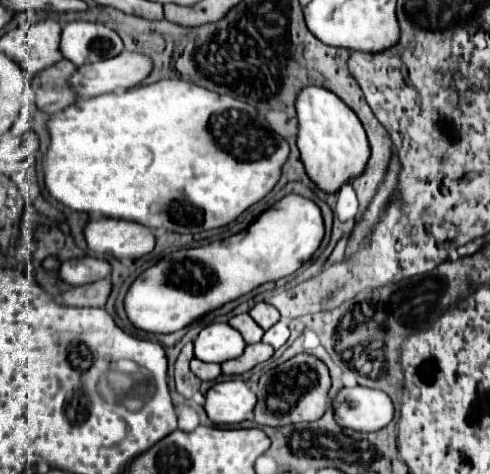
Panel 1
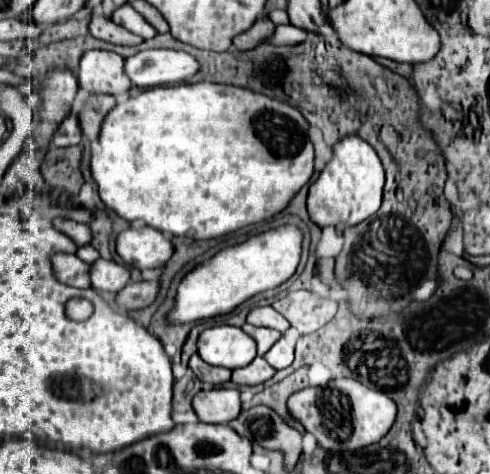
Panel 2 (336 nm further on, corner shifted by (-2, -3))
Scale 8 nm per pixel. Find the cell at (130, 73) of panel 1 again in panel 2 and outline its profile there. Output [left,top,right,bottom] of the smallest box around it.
[125,50,199,88]

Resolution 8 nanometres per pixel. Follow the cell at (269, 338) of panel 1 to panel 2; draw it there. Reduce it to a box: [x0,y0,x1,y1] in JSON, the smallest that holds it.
[263,338,293,370]

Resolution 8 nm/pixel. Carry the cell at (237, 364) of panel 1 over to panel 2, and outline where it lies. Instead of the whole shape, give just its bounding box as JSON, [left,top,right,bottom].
[231,356,275,386]

